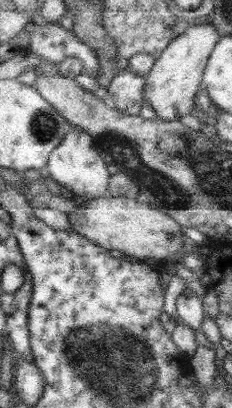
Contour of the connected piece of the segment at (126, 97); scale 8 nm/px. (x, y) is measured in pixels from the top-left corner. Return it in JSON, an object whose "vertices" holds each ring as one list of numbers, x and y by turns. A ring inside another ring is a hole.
{"vertices":[[126,68,117,72,107,90,117,109,138,115,141,114,146,99,145,84,146,76,137,76]]}

